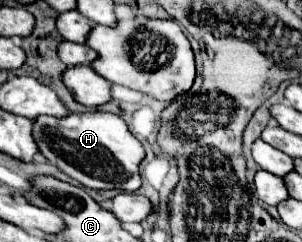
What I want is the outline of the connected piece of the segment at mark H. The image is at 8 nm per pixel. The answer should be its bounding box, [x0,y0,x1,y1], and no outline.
[34,110,146,192]

